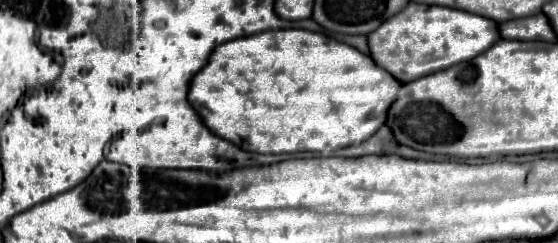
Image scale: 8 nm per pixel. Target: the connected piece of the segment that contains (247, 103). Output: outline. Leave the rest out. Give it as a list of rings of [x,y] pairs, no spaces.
[[[268,30],[220,44],[208,64],[192,78],[188,100],[204,124],[220,138],[248,152],[326,152],[368,140],[384,124],[388,106],[396,100],[402,82],[380,70],[368,54],[310,30]]]

